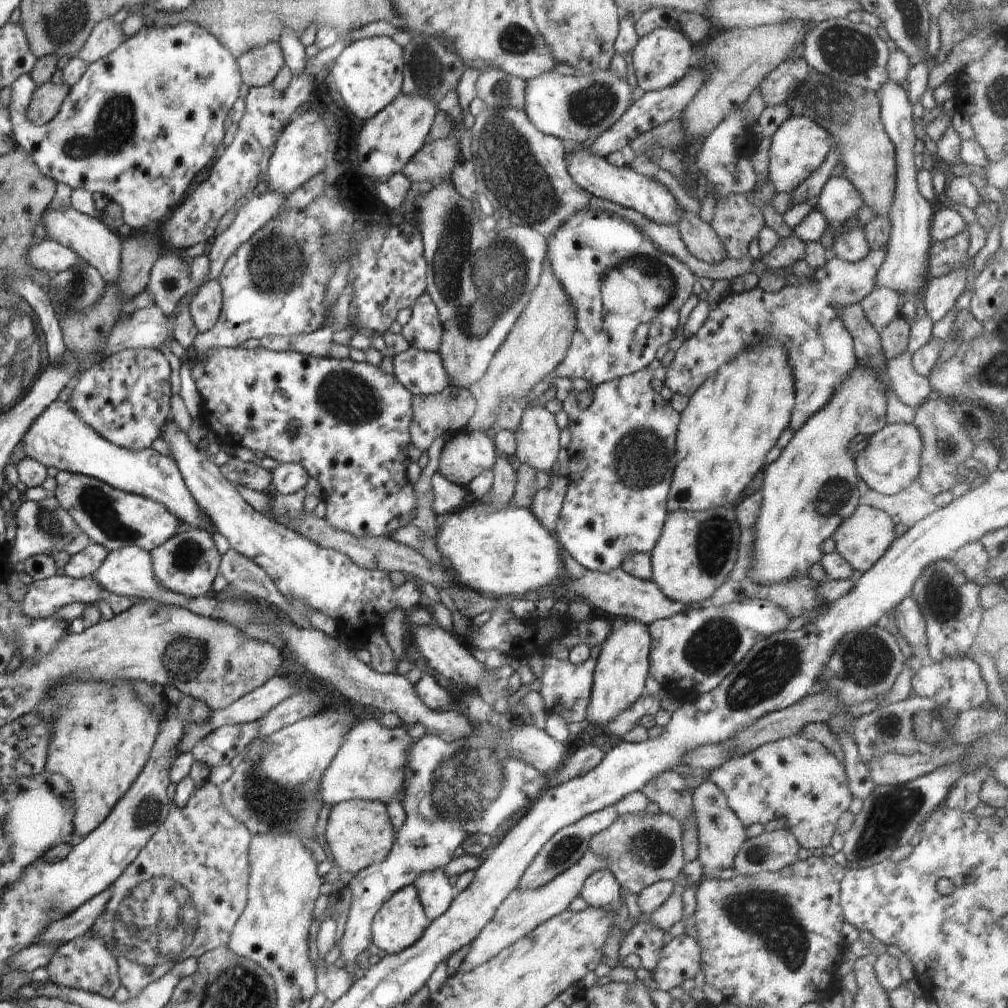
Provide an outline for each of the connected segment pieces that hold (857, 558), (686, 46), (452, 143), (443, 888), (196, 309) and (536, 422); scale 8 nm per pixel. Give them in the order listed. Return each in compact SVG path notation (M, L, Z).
M859 503L854 512L842 521L842 524L831 536L836 543L835 550L853 568L863 574L874 566L874 563L888 550L896 538L895 524L882 509Z
M657 28L650 34L639 37L632 49L632 64L641 92L661 91L663 88L680 82L692 66L693 44L681 31Z
M457 134L438 139L424 146L402 167L401 173L410 182L446 179L461 156Z
M442 869L420 873L412 886L417 890L419 901L430 922L444 914L454 900L453 887Z
M218 279L200 285L187 306L198 333L210 330L222 312L223 292Z
M545 406L526 407L515 432L516 458L521 464L535 468L536 472L552 474L558 467L561 430L554 416Z

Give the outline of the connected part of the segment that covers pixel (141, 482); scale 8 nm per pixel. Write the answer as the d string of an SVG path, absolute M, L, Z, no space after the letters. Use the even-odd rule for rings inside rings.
M62 400L49 404L32 423L22 437L20 445L26 457L41 462L46 468L86 475L101 479L115 489L142 495L163 504L187 528L211 530L213 525L186 486L176 461L172 456L164 456L152 449L133 451L116 446L99 435L76 411Z

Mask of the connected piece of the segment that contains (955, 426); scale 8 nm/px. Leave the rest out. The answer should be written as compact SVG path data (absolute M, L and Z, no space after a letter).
M937 395L926 399L915 411L913 425L921 434L923 449L920 457L919 481L926 492L940 494L950 491L961 479L958 468L972 455L975 448L969 436L962 430L952 410L952 402Z

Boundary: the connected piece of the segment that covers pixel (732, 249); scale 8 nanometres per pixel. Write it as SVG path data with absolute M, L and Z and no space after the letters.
M738 193L718 199L711 227L721 238L727 256L738 260L748 256L748 245L764 225L762 210Z

